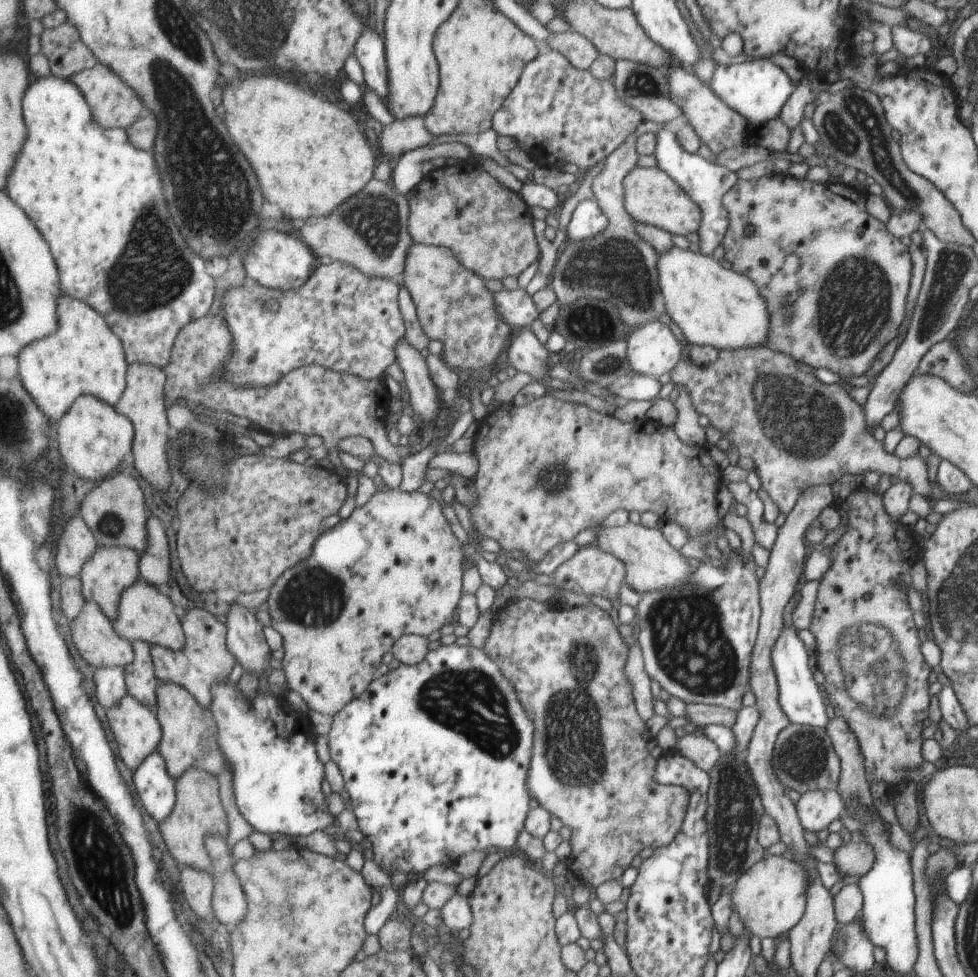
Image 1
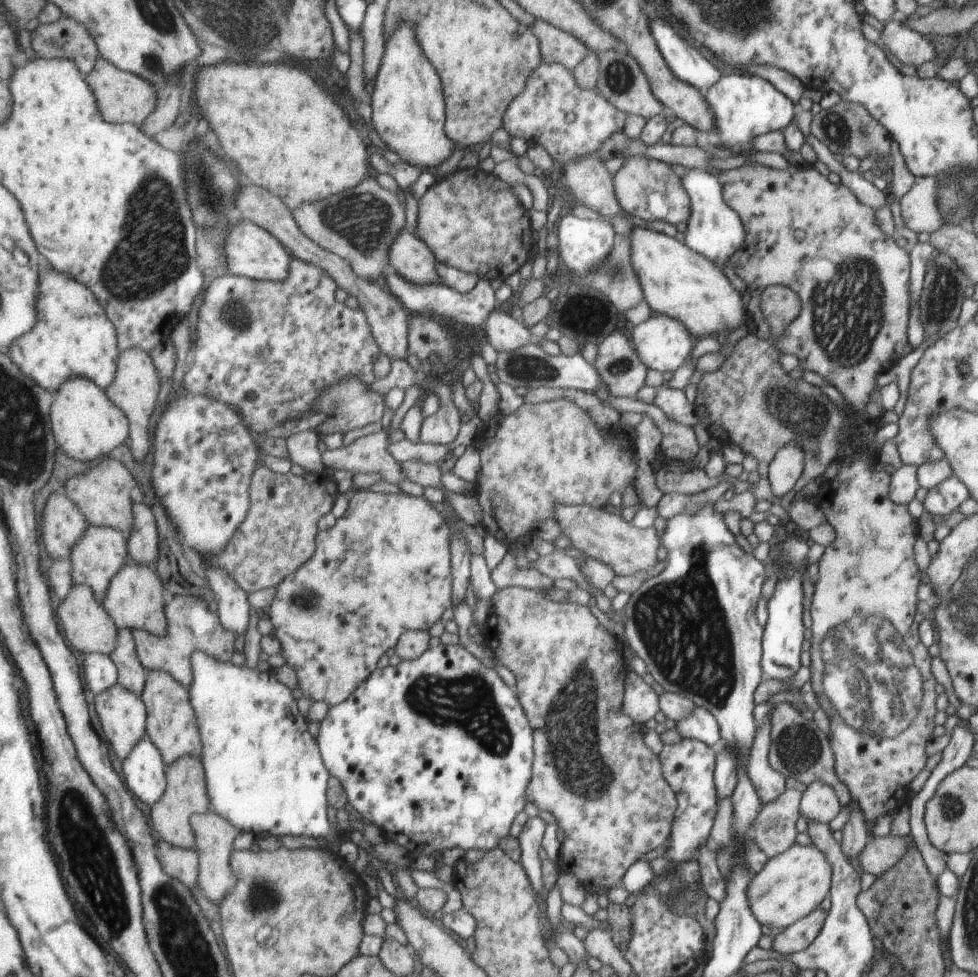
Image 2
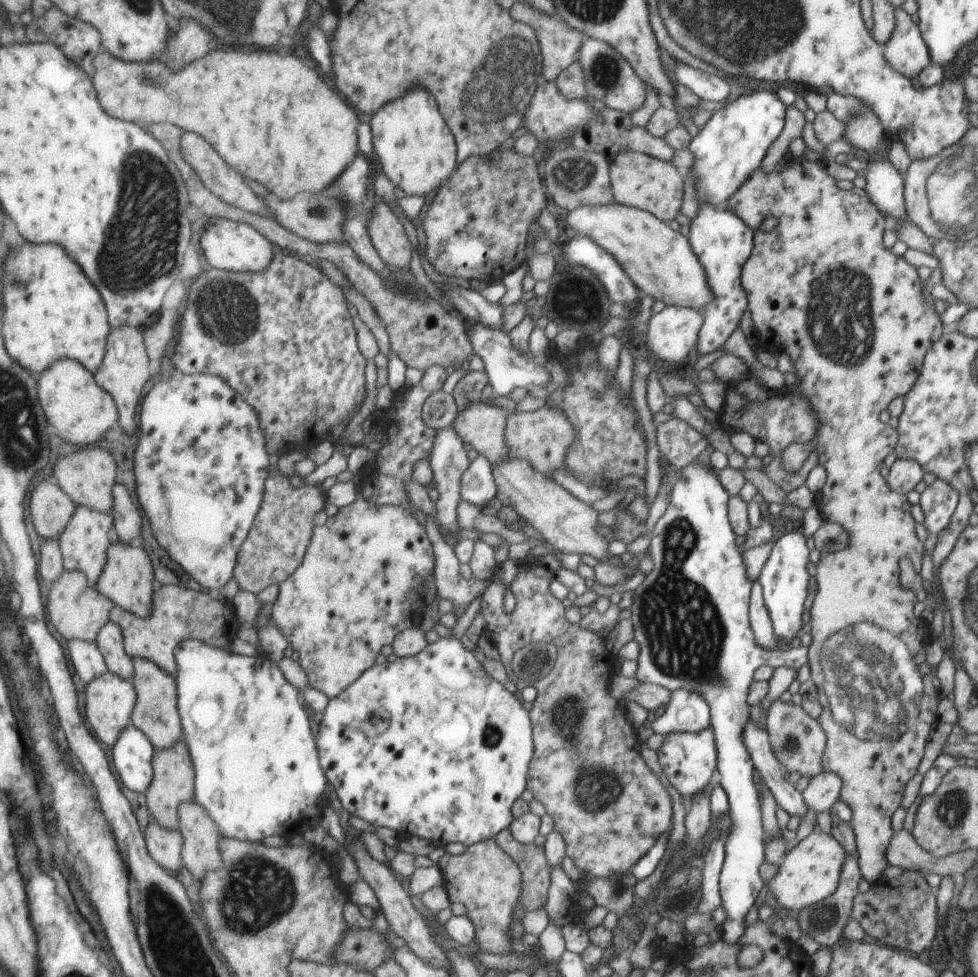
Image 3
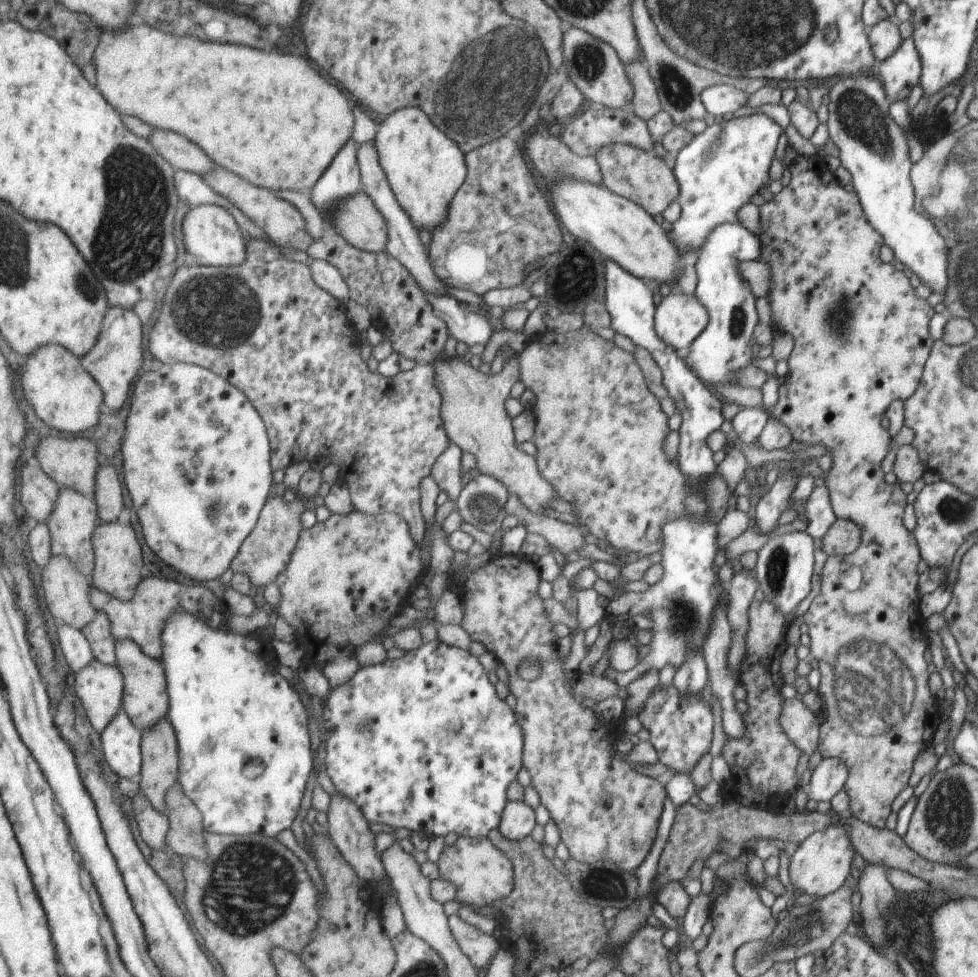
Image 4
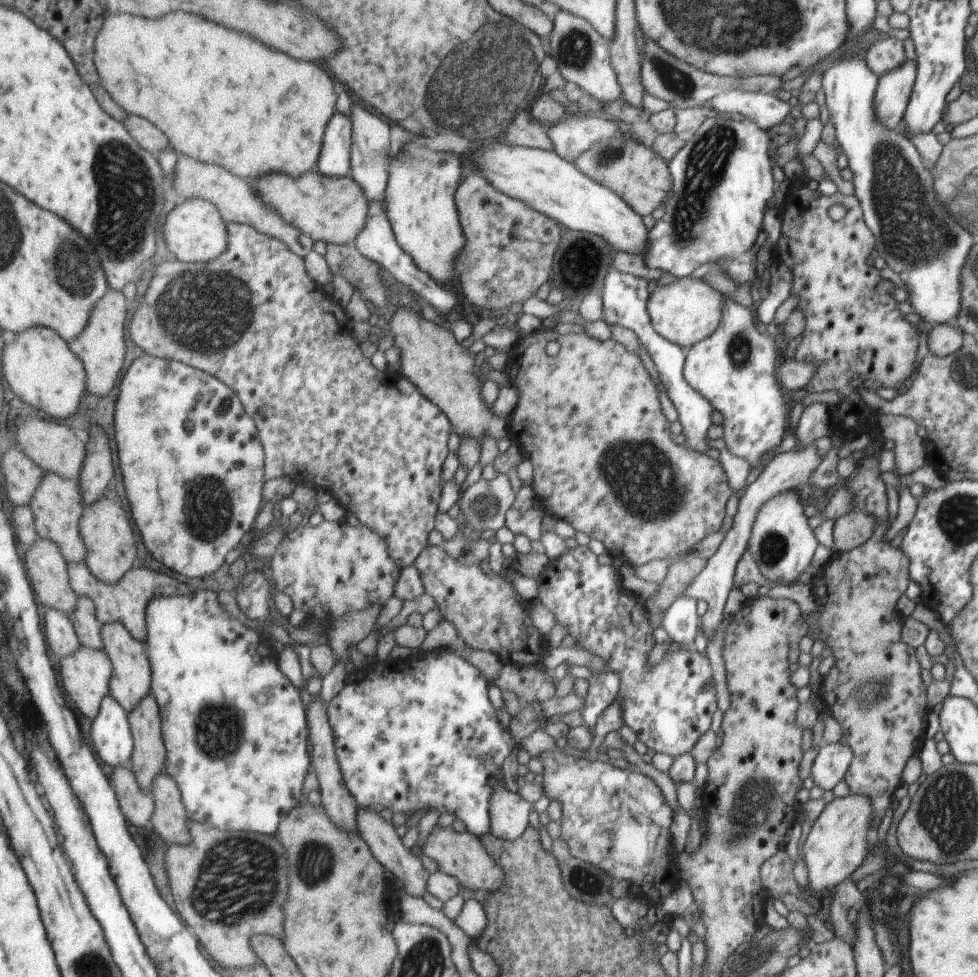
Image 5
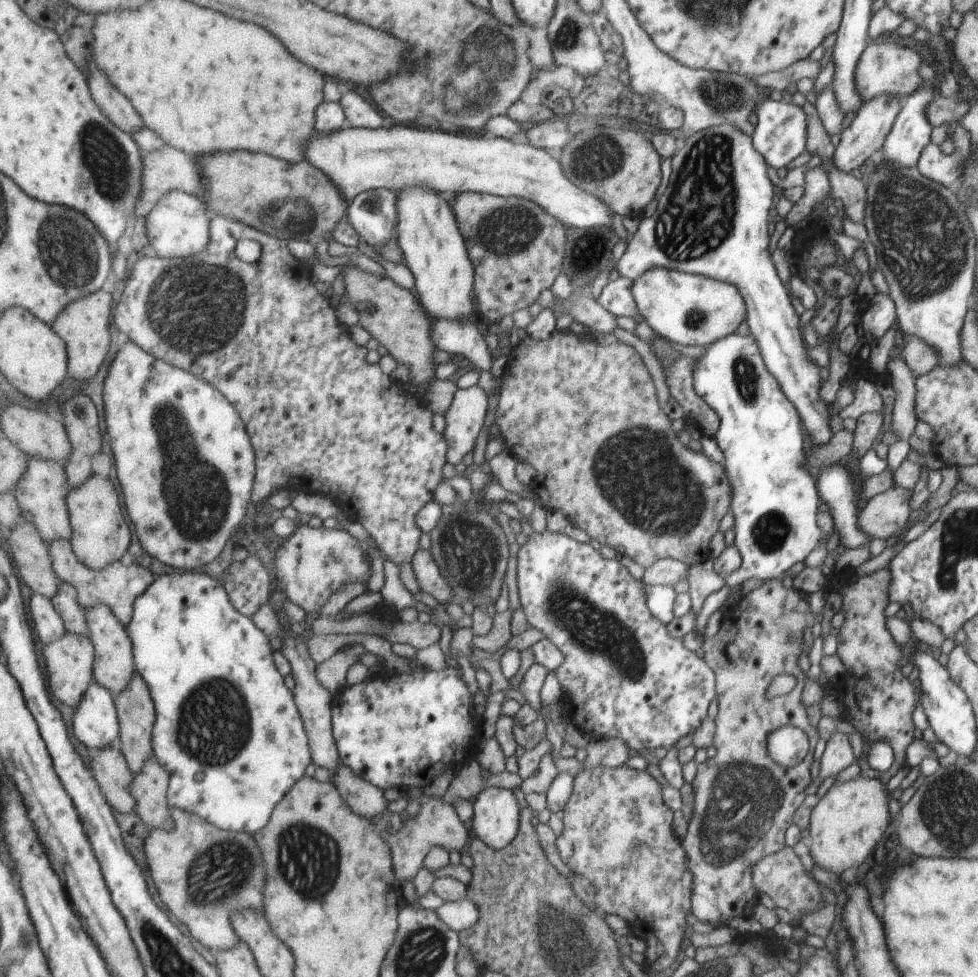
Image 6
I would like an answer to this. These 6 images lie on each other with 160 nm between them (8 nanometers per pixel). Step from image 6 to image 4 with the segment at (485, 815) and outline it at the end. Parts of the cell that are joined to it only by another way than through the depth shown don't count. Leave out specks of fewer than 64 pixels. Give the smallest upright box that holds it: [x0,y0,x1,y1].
[498,801,535,841]

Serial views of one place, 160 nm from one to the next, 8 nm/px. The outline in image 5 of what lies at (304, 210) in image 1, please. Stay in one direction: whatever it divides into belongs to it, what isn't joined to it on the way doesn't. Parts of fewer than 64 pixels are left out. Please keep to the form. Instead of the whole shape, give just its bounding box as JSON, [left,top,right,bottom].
[98,12,337,180]

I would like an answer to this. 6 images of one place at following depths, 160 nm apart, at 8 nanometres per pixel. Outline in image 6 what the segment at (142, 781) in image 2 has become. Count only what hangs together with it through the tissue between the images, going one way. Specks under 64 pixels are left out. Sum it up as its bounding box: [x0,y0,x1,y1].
[72,681,120,751]

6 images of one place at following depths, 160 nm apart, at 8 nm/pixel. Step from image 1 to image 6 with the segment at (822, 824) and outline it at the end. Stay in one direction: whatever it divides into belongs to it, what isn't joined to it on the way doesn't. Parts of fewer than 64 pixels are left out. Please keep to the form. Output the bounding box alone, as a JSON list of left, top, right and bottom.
[818,733,854,779]

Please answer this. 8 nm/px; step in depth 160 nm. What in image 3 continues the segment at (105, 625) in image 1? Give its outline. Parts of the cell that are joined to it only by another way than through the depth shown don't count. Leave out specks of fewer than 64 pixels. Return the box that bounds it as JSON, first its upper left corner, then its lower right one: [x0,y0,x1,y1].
[49,570,114,643]

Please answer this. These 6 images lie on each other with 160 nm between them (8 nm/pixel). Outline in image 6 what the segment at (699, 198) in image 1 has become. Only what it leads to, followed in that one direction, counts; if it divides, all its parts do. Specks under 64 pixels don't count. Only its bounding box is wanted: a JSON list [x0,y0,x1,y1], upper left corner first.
[692,333,822,591]

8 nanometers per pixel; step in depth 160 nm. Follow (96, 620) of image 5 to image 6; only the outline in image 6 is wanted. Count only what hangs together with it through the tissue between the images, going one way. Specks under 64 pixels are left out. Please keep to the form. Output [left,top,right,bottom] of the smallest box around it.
[52,582,88,634]

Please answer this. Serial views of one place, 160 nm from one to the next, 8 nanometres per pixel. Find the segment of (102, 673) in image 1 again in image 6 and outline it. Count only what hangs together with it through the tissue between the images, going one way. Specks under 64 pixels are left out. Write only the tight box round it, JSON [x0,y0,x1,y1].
[30,592,66,644]

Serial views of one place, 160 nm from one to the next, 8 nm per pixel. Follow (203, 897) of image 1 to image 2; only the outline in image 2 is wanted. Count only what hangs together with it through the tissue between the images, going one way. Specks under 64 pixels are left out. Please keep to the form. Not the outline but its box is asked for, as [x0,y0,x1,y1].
[157,840,199,890]

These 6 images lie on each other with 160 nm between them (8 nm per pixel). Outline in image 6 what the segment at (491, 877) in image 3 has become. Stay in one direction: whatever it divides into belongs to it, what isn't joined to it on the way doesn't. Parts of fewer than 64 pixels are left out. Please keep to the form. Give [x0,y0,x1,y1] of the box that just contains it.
[381,797,471,882]

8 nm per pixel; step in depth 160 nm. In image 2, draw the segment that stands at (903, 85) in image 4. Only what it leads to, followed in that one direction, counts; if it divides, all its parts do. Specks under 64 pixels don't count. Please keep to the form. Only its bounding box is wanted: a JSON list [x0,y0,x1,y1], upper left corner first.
[879,20,933,68]

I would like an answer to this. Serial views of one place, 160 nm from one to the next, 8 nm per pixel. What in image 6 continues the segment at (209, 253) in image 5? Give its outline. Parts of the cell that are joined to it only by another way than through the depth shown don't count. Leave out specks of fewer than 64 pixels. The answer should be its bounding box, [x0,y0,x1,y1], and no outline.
[145,190,211,258]

